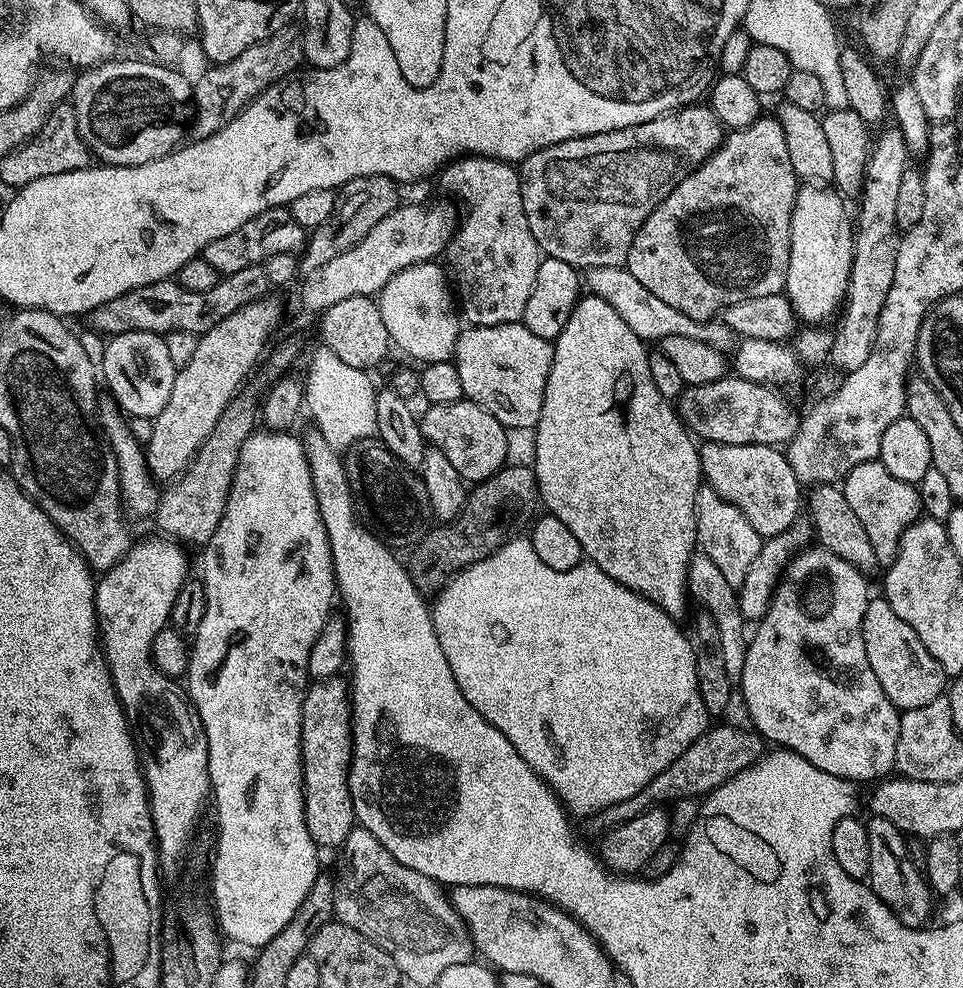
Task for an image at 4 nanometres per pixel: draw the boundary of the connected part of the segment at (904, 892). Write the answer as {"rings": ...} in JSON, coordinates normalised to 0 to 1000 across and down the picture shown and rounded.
{"rings":[[[906,826],[900,831],[901,847],[903,848],[903,881],[899,891],[906,903],[912,905],[914,912],[926,922],[937,933],[946,939],[958,939],[968,927],[968,911],[970,904],[964,898],[963,890],[956,880],[943,867],[943,854],[939,843],[935,842],[926,832],[920,828]]]}

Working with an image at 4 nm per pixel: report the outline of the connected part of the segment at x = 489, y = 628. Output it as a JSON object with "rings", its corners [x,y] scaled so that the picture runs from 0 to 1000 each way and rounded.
{"rings":[[[534,545],[525,549],[513,561],[492,569],[486,575],[474,580],[456,599],[452,600],[448,612],[449,633],[455,642],[455,650],[463,662],[463,670],[467,670],[467,678],[471,678],[471,690],[484,702],[484,711],[501,723],[505,731],[509,731],[525,747],[530,747],[530,755],[542,763],[542,767],[558,781],[569,795],[576,800],[582,811],[591,823],[599,822],[607,828],[624,822],[629,816],[638,816],[647,810],[658,808],[663,800],[667,800],[700,767],[704,767],[736,736],[737,724],[730,714],[726,702],[725,682],[723,681],[722,662],[715,645],[709,640],[699,624],[686,617],[679,609],[665,603],[658,597],[646,593],[633,581],[621,577],[614,569],[603,569],[587,579],[571,577],[559,561],[555,561],[551,546]]]}

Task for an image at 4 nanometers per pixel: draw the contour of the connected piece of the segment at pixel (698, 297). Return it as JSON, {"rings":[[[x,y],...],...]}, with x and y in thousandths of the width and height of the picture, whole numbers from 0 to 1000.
{"rings":[[[790,116],[789,120],[784,121],[779,128],[757,133],[748,149],[718,174],[707,178],[702,183],[702,187],[695,192],[694,199],[675,216],[671,225],[667,225],[667,229],[658,237],[658,245],[654,249],[650,268],[652,275],[658,277],[658,281],[663,281],[663,285],[667,285],[667,289],[671,289],[671,294],[675,294],[675,298],[687,302],[687,306],[700,310],[700,314],[708,314],[708,318],[712,318],[712,322],[722,324],[738,325],[740,322],[747,321],[754,310],[758,310],[762,306],[771,306],[771,302],[795,302],[795,298],[813,297],[816,273],[820,269],[820,225],[827,207],[828,189],[829,183],[825,176],[825,168],[820,168],[820,156],[816,149],[816,136],[805,116]]]}

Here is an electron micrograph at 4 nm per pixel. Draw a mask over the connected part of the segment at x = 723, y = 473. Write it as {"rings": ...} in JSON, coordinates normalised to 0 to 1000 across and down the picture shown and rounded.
{"rings":[[[732,445],[726,450],[727,481],[730,489],[754,508],[766,512],[775,520],[775,528],[783,532],[790,545],[812,540],[828,529],[833,518],[833,491],[820,476],[817,461],[801,449],[758,451],[754,447]]]}

